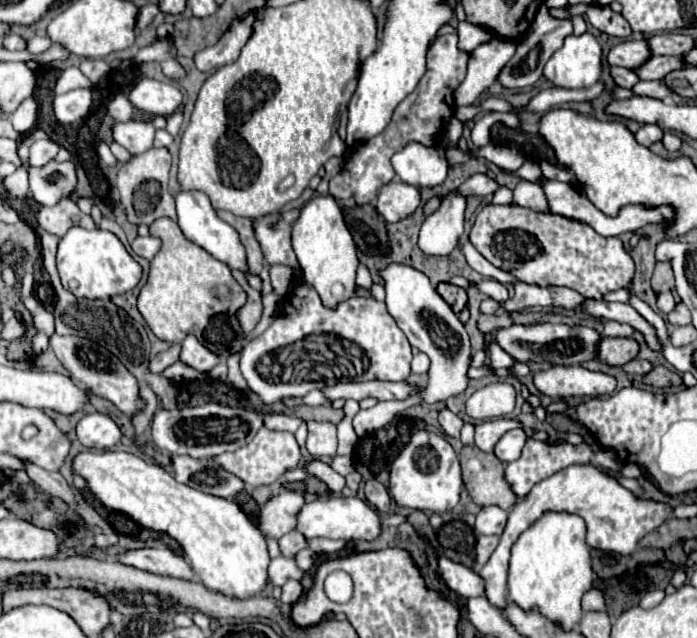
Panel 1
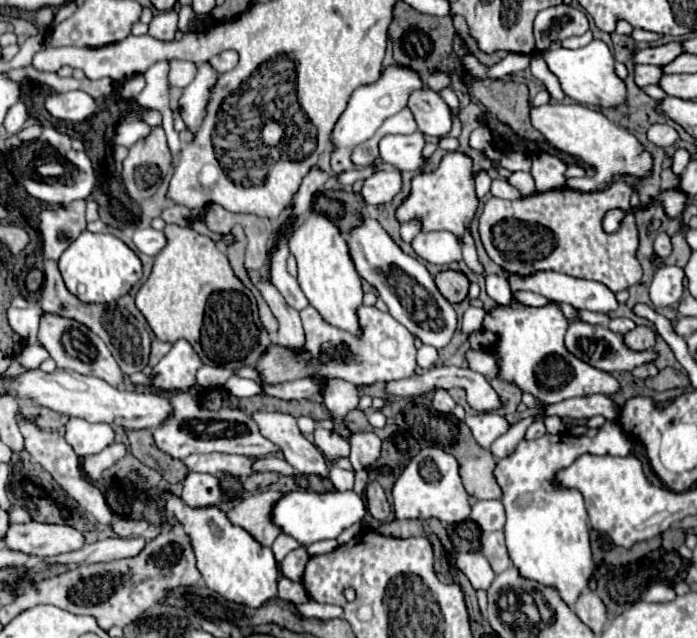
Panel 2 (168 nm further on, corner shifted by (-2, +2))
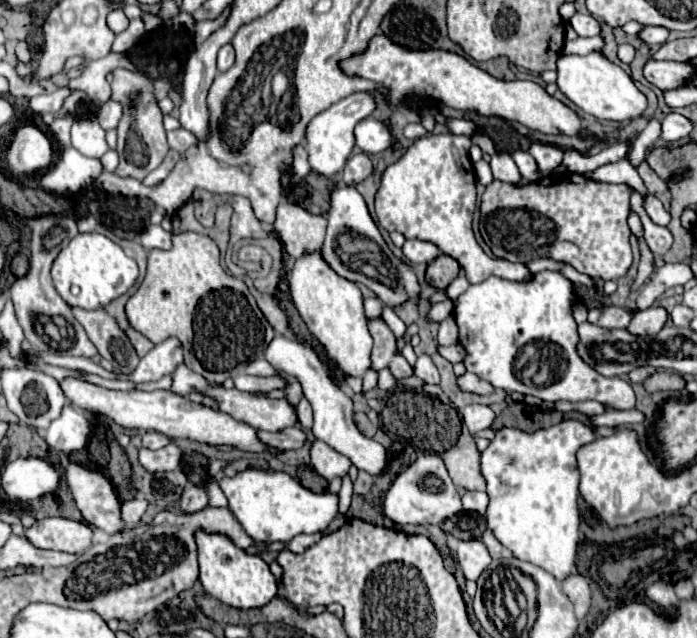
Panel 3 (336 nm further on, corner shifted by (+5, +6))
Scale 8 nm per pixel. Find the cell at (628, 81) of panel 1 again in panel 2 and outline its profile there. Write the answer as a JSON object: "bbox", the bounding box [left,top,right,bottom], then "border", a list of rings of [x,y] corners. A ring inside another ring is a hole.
{"bbox":[635,66,663,86],"border":[[[637,66],[635,68],[635,82],[637,86],[649,86],[649,84],[657,84],[663,76],[663,68],[661,66]]]}

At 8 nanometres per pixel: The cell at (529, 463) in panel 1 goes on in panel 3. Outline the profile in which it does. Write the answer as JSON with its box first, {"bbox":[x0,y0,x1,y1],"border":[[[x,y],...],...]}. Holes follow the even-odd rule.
{"bbox":[482,420,594,582],"border":[[[564,420],[556,426],[536,430],[532,434],[502,428],[490,446],[482,452],[482,476],[486,478],[486,492],[490,496],[486,520],[494,536],[514,554],[514,558],[530,562],[534,566],[550,572],[558,582],[564,582],[576,564],[576,550],[580,542],[580,514],[578,514],[578,472],[576,472],[576,452],[580,446],[594,442],[594,432],[578,422]]]}

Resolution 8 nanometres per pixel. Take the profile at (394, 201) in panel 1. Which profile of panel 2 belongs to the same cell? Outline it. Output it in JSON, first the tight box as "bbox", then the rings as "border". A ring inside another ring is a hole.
{"bbox":[361,170,401,204],"border":[[[397,170],[391,172],[375,172],[365,178],[361,196],[367,204],[383,204],[389,202],[401,190],[401,174]]]}

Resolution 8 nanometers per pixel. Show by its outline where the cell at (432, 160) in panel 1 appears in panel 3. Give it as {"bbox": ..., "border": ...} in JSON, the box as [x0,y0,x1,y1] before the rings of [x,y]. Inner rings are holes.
{"bbox":[356,118,392,154],"border":[[[366,118],[362,120],[356,130],[356,146],[362,148],[366,154],[382,154],[392,146],[392,136],[388,128],[376,120],[376,118]]]}

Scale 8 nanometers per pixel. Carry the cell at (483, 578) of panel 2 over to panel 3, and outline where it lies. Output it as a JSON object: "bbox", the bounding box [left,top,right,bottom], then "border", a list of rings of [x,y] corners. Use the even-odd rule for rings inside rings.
{"bbox":[456,540,490,580],"border":[[[480,540],[458,542],[456,554],[458,554],[458,562],[462,566],[462,572],[464,572],[466,580],[478,580],[478,576],[490,564],[490,554]]]}

